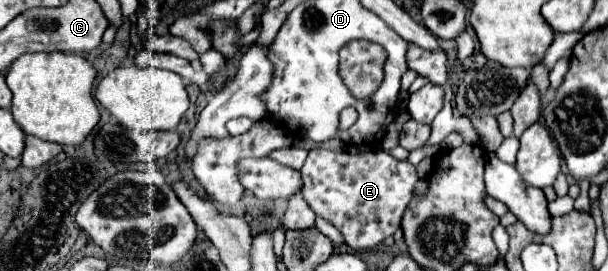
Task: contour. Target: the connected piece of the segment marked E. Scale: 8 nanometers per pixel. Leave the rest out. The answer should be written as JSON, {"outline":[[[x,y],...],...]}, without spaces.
{"outline":[[[314,149],[308,153],[308,159],[302,167],[302,195],[308,207],[328,223],[332,223],[344,237],[344,243],[354,251],[368,251],[380,245],[386,237],[394,235],[400,229],[404,209],[412,199],[414,185],[418,181],[416,167],[408,161],[398,161],[390,153],[376,149],[366,153],[336,153],[326,149]]]}

